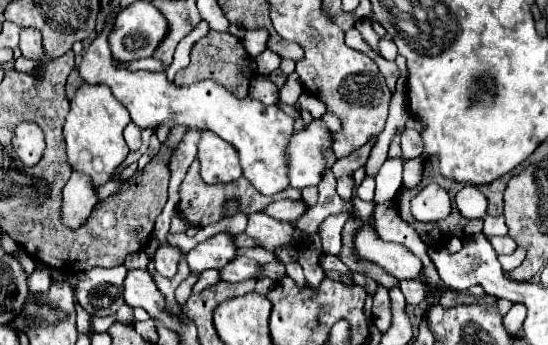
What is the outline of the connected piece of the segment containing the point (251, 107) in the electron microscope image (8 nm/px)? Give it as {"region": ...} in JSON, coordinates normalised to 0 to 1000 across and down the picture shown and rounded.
{"region":[[[197,72],[161,136],[146,183],[146,223],[161,246],[197,246],[208,281],[234,316],[241,351],[259,368],[288,368],[292,357],[307,351],[310,333],[321,333],[325,362],[339,362],[343,374],[383,374],[398,386],[405,403],[420,409],[442,467],[445,513],[478,559],[478,565],[504,565],[529,536],[526,513],[526,455],[522,432],[533,397],[536,345],[526,339],[507,304],[478,304],[456,281],[431,287],[412,258],[405,258],[387,229],[369,229],[350,241],[339,258],[314,258],[307,241],[303,212],[277,212],[277,206],[237,206],[230,188],[215,188],[197,130],[197,96],[204,72]]]}

